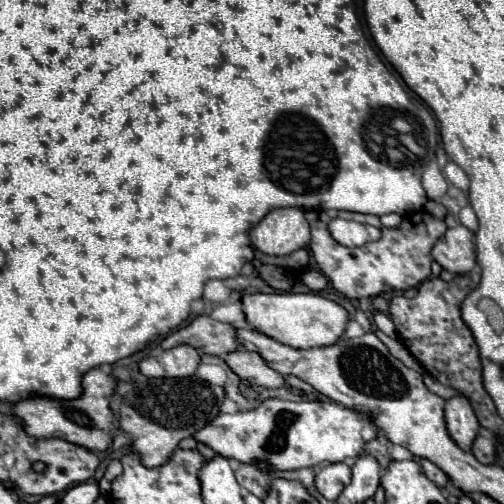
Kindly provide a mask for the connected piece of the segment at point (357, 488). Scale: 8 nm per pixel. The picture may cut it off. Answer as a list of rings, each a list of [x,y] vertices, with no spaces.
[[[360,454],[352,466],[352,482],[344,488],[344,496],[350,502],[364,502],[374,496],[380,486],[380,464],[370,454]]]

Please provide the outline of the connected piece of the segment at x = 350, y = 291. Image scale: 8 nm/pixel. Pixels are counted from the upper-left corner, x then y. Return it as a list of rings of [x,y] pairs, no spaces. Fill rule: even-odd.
[[[310,210],[306,212],[306,218],[312,228],[310,252],[316,264],[330,278],[338,292],[354,300],[378,296],[386,290],[408,290],[420,286],[426,278],[430,278],[430,250],[446,232],[444,220],[424,212],[424,218],[418,214],[414,220],[404,220],[398,228],[382,228],[382,238],[378,242],[368,242],[362,248],[346,248],[330,236],[326,228],[326,216],[322,216],[322,212]]]

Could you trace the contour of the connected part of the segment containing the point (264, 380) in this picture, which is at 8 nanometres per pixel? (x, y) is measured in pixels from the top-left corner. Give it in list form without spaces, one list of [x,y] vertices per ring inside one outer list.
[[[248,350],[232,352],[232,356],[226,356],[224,360],[242,380],[248,380],[250,384],[264,386],[264,388],[284,386],[284,376],[280,372],[272,370],[264,362],[264,358],[256,352],[248,352]]]

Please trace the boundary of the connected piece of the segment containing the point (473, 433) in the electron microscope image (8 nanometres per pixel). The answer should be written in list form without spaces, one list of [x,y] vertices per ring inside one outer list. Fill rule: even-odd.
[[[454,396],[454,398],[446,400],[444,418],[446,418],[450,436],[456,440],[456,444],[460,448],[464,448],[468,452],[480,430],[478,418],[476,418],[470,402],[464,396]]]

